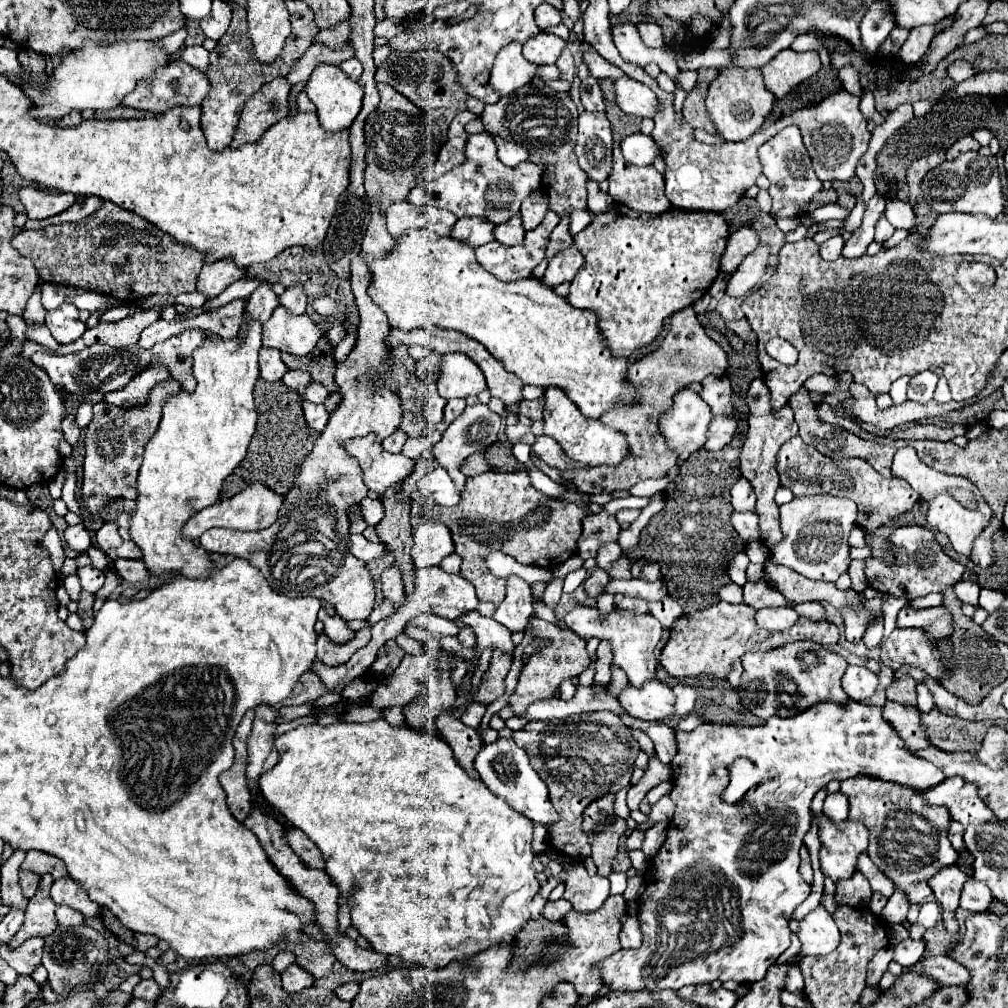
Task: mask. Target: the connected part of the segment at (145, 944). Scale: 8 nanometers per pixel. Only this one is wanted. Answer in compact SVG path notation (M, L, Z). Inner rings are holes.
M134 935L134 939L136 939L134 949L136 951L142 951L142 953L146 949L150 949L150 947L156 947L156 943L158 943L158 939L154 935Z

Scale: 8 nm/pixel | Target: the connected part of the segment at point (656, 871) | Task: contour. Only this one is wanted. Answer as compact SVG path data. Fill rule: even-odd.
M848 699L846 703L838 705L832 701L824 701L824 703L816 703L812 707L808 707L806 711L794 715L794 717L770 717L764 725L758 727L738 727L738 725L722 725L722 723L704 723L700 727L696 727L694 731L676 731L676 741L678 741L678 753L672 759L670 767L674 771L674 789L672 789L672 799L676 801L676 813L672 817L672 823L676 827L668 829L668 837L664 841L664 845L660 847L660 851L652 857L650 861L650 869L648 869L648 877L646 877L646 891L640 897L640 911L638 911L638 921L644 933L644 941L640 949L620 949L618 953L610 955L606 961L602 961L602 979L606 985L610 985L612 991L638 991L638 989L650 989L650 991L660 991L660 989L680 989L682 985L698 985L698 983L712 983L716 979L720 981L736 981L736 983L754 983L760 981L768 967L776 963L776 959L790 947L790 919L794 909L806 901L806 897L810 895L812 887L800 877L798 873L798 865L800 865L800 847L802 847L802 839L804 835L810 831L812 825L812 813L810 813L810 801L812 797L826 787L828 781L838 779L844 781L848 777L854 775L870 775L876 779L886 779L886 781L896 781L904 787L912 787L916 791L928 789L938 785L940 781L944 781L944 773L940 773L936 769L936 765L932 765L930 761L918 757L912 749L906 747L906 743L898 737L896 729L882 717L882 707L878 705L866 705L854 699ZM738 759L750 759L754 763L754 767L758 769L756 775L760 775L758 785L748 791L748 795L738 801L738 803L726 803L722 799L724 789L730 781L730 771L728 767Z

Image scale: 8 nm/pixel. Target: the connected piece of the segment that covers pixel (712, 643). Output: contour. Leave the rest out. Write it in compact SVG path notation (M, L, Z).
M720 601L714 607L678 617L672 627L670 641L662 651L660 665L672 677L678 677L678 679L698 677L702 673L712 675L716 679L726 679L732 671L734 661L740 659L748 651L766 651L766 649L774 649L778 645L790 643L790 641L798 641L798 639L808 639L808 641L820 643L824 647L830 647L830 645L838 643L838 639L840 639L840 629L826 621L812 623L810 619L798 619L790 629L772 633L768 629L762 629L754 617L756 617L754 607L750 607L746 603L732 605L726 601Z

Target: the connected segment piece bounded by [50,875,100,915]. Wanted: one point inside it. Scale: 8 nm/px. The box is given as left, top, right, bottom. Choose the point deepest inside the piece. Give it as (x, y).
(64, 892)

